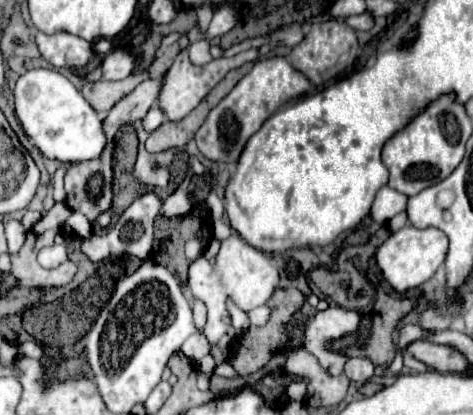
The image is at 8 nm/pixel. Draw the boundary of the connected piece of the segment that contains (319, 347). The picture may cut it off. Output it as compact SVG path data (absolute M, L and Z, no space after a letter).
M331 306L323 312L317 312L315 318L307 320L303 348L317 356L319 364L327 368L329 374L341 374L345 362L349 360L345 354L329 352L329 342L339 340L347 334L355 334L359 330L361 316L355 310L347 310L341 306Z

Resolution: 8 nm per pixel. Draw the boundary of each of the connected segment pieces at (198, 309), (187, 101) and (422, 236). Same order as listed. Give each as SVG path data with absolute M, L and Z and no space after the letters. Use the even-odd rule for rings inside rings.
M195 302L193 304L193 322L197 326L197 330L203 330L205 326L205 316L207 316L207 308L203 302Z
M257 48L239 52L237 56L231 56L231 58L217 58L217 60L211 60L209 64L195 66L195 64L189 62L187 50L181 50L181 52L177 54L173 66L167 70L167 74L165 74L165 78L163 78L163 86L161 86L161 92L159 92L159 108L163 110L163 114L165 114L171 122L185 118L185 116L211 92L211 88L213 88L219 80L223 80L223 76L225 76L231 68L239 68L241 64L253 62L253 60L257 60Z
M407 224L399 232L393 232L379 248L377 248L377 264L385 276L385 280L391 284L393 290L399 294L413 290L427 282L443 264L447 254L447 236L437 228L415 228Z

